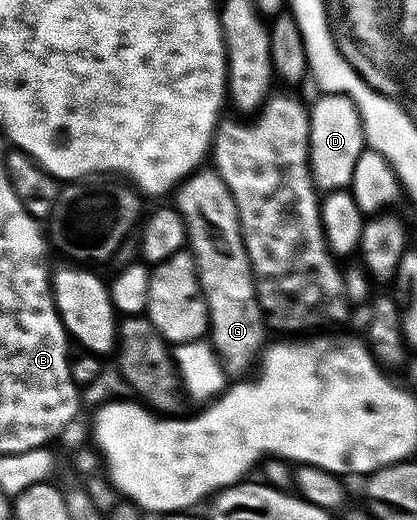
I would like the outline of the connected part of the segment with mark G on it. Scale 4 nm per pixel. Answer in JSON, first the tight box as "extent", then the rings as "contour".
{"extent":[175,167,267,374],"contour":[[[202,167],[190,173],[177,186],[176,197],[175,208],[185,221],[187,245],[197,262],[197,278],[201,280],[201,291],[209,305],[211,344],[226,374],[248,374],[245,372],[254,368],[266,348],[267,326],[261,316],[261,304],[257,301],[253,268],[249,266],[245,241],[241,238],[241,220],[235,199],[213,167]]]}

